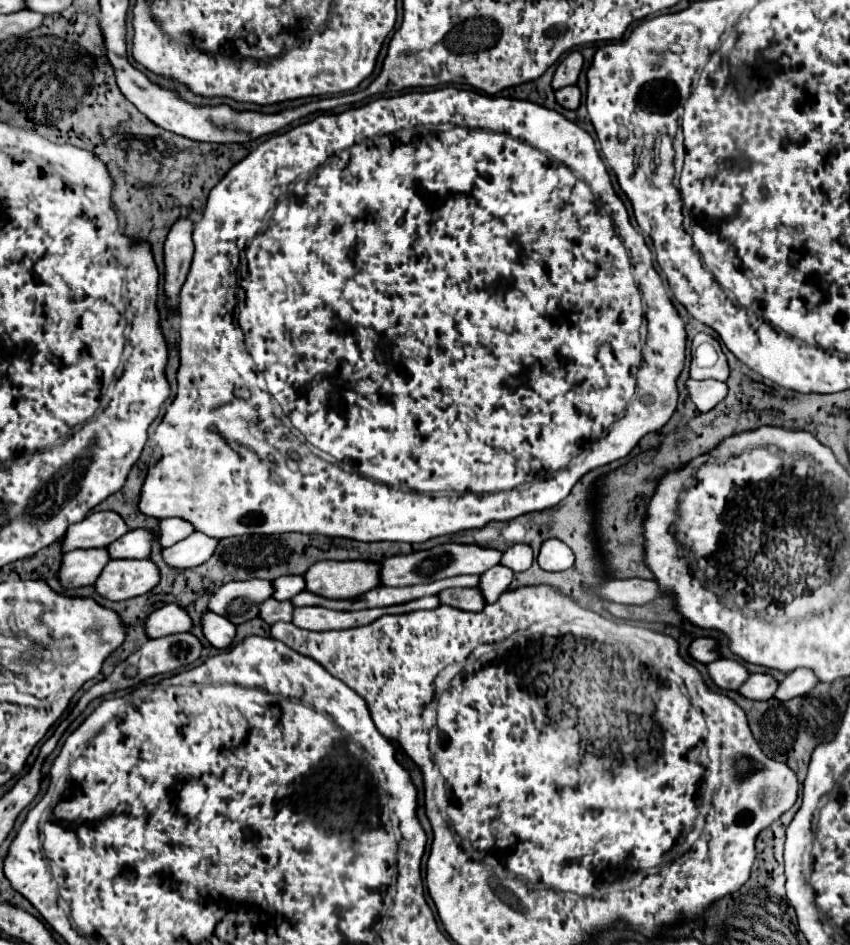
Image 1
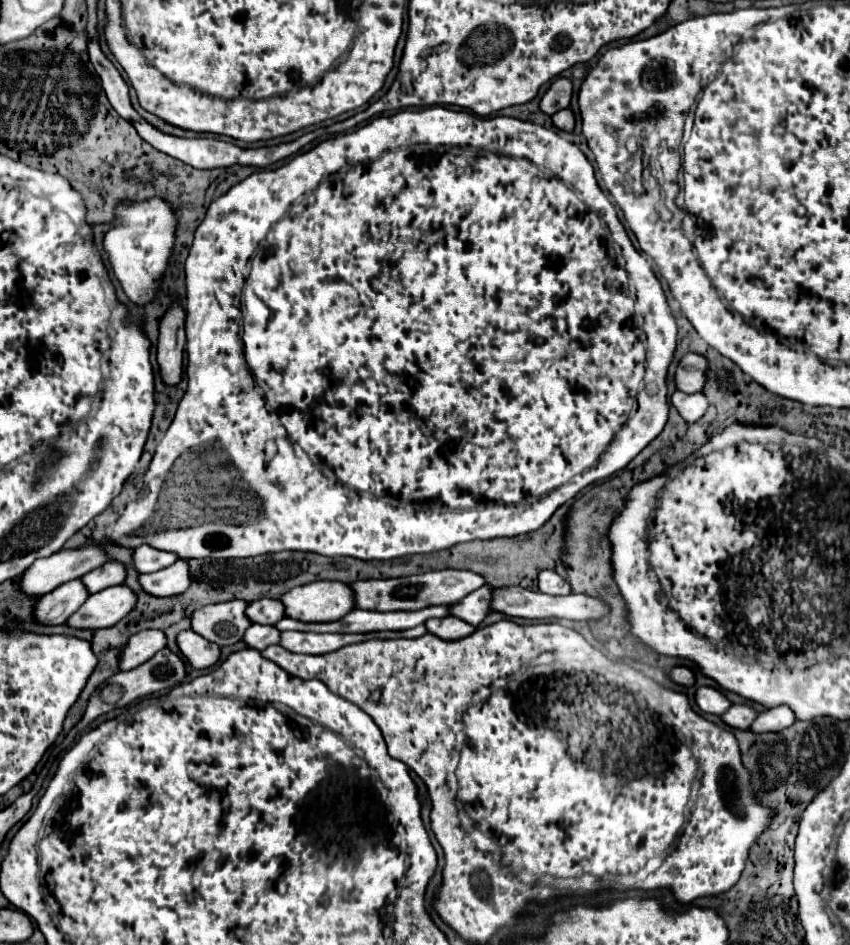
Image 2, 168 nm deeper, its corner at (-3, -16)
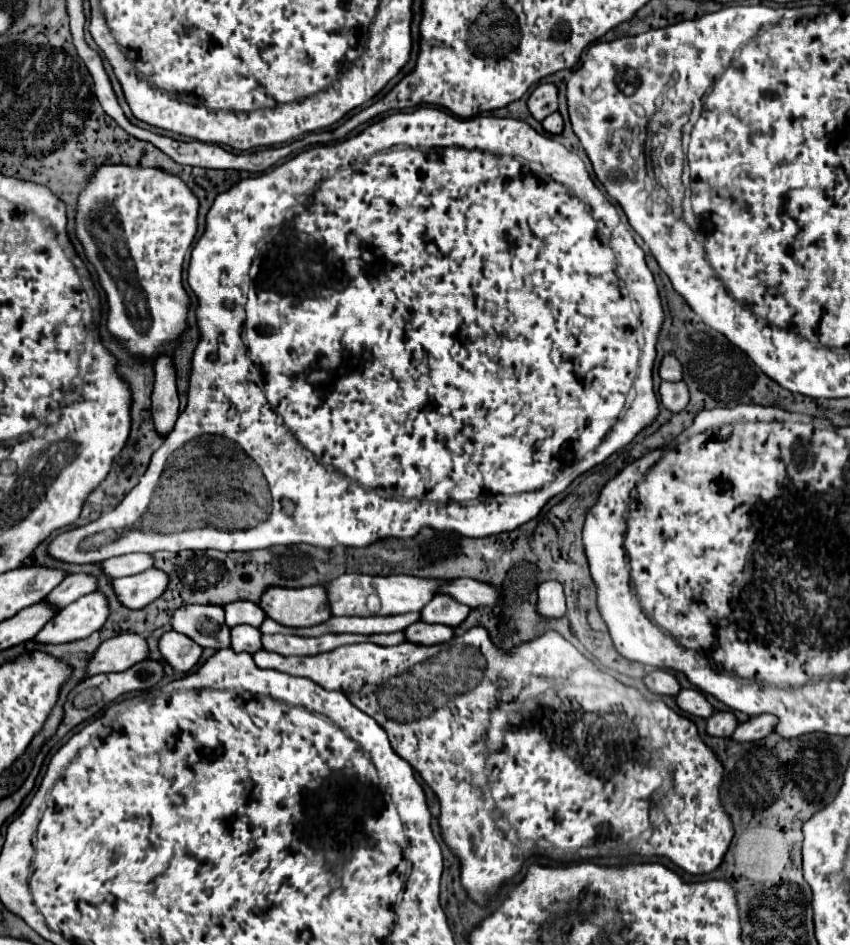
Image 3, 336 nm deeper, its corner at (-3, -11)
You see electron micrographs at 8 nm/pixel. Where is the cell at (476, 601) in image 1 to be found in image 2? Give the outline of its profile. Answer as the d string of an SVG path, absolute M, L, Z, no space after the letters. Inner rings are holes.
M446 616L446 618L432 618L424 624L428 628L430 634L442 638L442 640L460 640L470 636L476 628L466 624L464 620L458 620L454 616Z

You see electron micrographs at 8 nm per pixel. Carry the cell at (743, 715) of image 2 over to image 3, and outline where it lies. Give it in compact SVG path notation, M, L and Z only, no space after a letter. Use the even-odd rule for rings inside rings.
M718 711L708 719L706 731L716 737L730 737L738 727L738 719L732 711Z

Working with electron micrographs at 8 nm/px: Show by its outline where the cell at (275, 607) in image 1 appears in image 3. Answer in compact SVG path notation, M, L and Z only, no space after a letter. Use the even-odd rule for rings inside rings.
M238 625L232 629L232 649L242 653L256 653L262 649L262 633L258 627L250 625Z

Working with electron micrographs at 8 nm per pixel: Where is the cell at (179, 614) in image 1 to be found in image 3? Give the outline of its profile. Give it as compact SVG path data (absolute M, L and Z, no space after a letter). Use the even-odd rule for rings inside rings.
M122 633L98 647L94 659L90 661L90 675L98 673L112 673L112 671L126 671L148 657L148 643L142 635L136 633Z

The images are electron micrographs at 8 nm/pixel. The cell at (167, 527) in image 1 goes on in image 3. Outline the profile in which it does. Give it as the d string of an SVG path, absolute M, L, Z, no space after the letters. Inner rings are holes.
M126 553L126 555L118 555L112 559L106 559L102 563L104 573L118 579L118 577L126 577L126 575L136 575L142 573L146 569L154 567L154 557L148 553Z

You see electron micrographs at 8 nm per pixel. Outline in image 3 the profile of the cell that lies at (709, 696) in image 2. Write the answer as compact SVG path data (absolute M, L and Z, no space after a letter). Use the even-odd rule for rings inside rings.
M682 689L676 697L676 703L682 711L686 711L690 715L696 715L696 717L708 719L714 713L714 707L708 703L704 693L698 691L698 689Z

